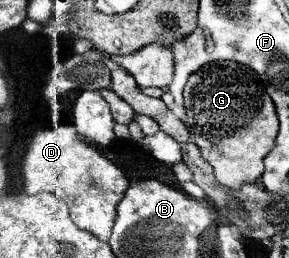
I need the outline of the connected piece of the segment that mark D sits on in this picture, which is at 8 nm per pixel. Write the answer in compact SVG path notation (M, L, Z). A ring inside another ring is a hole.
M59 124L49 130L39 130L31 136L23 158L23 186L25 194L53 192L71 210L71 220L81 230L91 232L107 242L111 236L115 208L129 188L125 174L109 162L95 146L85 142L73 124Z

